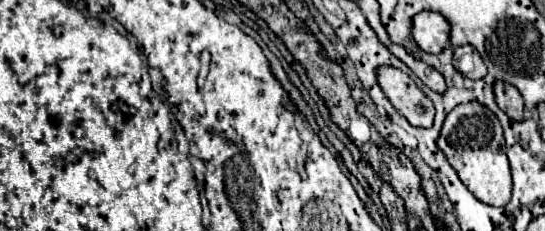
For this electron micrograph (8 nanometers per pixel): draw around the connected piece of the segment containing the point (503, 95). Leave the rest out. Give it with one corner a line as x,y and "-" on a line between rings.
495,84
495,100
499,108
513,120
523,120
523,96
511,84

